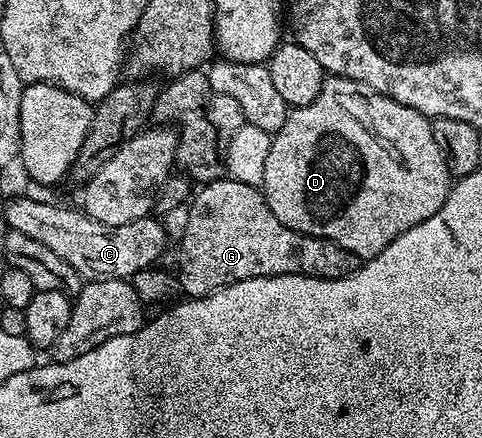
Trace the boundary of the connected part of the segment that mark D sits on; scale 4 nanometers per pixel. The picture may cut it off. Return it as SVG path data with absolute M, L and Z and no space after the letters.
M327 77L323 80L323 92L309 105L294 108L288 114L285 125L281 125L281 129L274 132L269 157L265 157L265 177L261 190L273 217L277 217L281 225L299 231L302 235L333 241L341 245L341 249L349 249L349 253L353 253L359 260L366 261L377 257L381 249L389 246L401 233L413 229L413 225L421 225L425 217L433 217L433 213L437 213L437 209L445 205L445 197L450 193L452 186L453 176L445 165L445 157L441 157L441 149L437 149L437 141L433 141L431 120L426 115L422 115L417 109L409 109L393 101L388 95L364 93L360 84L354 83L351 79Z

